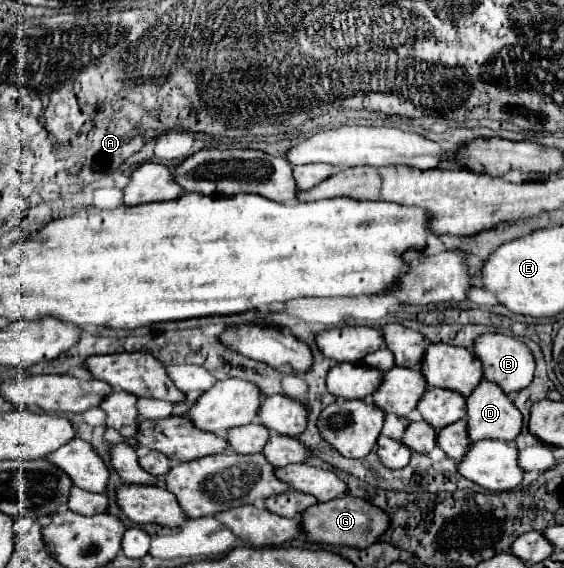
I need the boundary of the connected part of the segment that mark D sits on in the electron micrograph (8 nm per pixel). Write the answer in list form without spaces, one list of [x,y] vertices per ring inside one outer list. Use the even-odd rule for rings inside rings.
[[[483,380],[467,398],[467,428],[473,442],[483,438],[513,442],[523,428],[523,414],[499,386]]]

